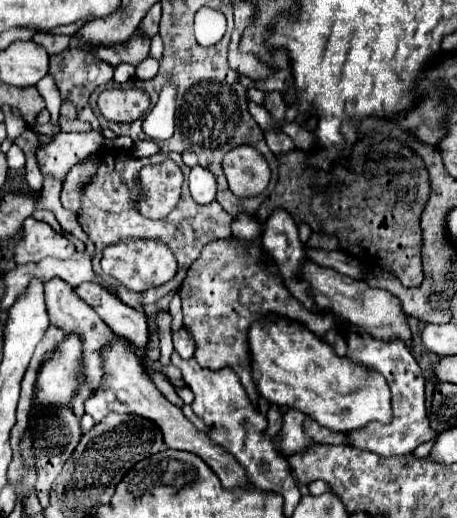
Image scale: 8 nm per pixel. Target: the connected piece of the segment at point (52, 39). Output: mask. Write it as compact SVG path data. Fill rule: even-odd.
M37 32L33 36L33 42L39 44L39 46L43 46L47 50L47 54L57 54L57 52L63 52L69 46L71 38L69 36L57 36L57 34L41 34L41 32Z

